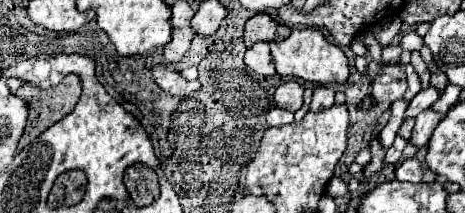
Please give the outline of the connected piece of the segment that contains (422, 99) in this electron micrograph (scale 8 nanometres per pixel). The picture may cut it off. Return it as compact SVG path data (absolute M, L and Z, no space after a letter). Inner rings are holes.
M432 86L426 88L426 90L420 90L420 92L414 96L414 100L408 104L408 110L406 110L404 118L416 118L422 110L428 110L438 98L440 98L440 94L438 94L438 90L432 88Z

